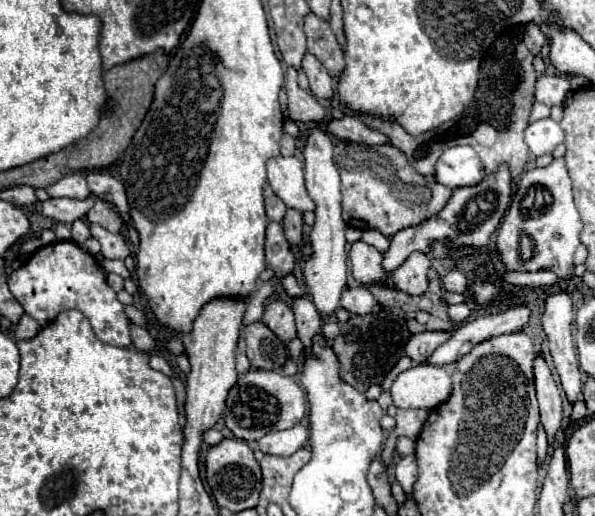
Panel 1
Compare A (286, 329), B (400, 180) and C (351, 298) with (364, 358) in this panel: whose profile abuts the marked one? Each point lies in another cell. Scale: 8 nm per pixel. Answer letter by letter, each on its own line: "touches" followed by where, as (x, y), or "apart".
A: apart
B: apart
C: touches (364, 313)

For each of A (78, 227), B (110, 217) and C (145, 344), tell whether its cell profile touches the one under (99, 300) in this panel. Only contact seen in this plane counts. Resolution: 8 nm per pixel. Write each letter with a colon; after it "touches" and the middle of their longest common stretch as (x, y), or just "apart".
A: touches (76, 242)
B: apart
C: touches (130, 334)

